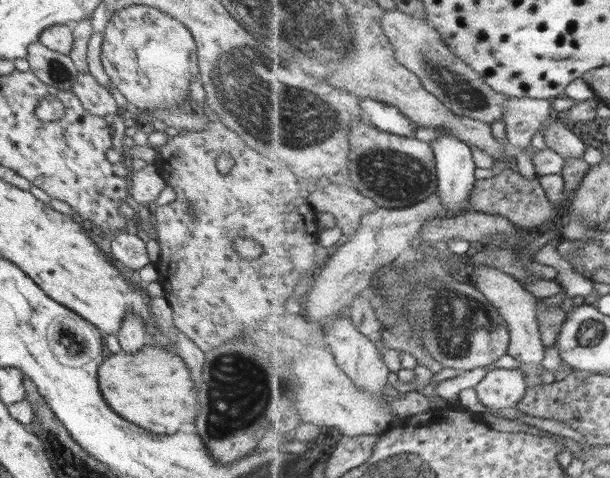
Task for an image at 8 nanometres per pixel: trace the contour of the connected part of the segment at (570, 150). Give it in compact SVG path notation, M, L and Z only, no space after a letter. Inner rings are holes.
M557 117L550 126L543 130L543 138L546 146L565 160L573 157L581 159L585 155L587 147L583 144L583 139L565 126L564 119Z

